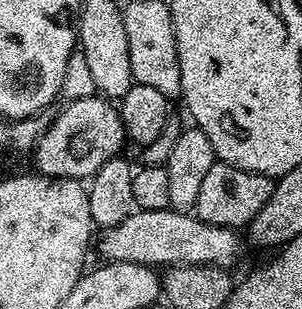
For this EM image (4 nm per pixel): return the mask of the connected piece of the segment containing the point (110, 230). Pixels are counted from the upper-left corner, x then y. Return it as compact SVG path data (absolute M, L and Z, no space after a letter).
M170 207L163 210L134 210L125 220L116 221L106 227L105 241L101 248L105 251L104 259L109 262L131 262L132 264L169 264L167 266L229 266L237 256L237 232L219 224L209 224L200 220L196 214L178 212Z

